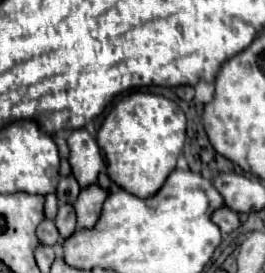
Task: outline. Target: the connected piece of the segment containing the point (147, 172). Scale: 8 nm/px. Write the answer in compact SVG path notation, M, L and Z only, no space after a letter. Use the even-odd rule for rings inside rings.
M133 92L119 100L105 116L97 132L97 144L105 156L107 174L113 184L137 198L153 196L173 172L177 158L183 152L185 114L165 96Z

